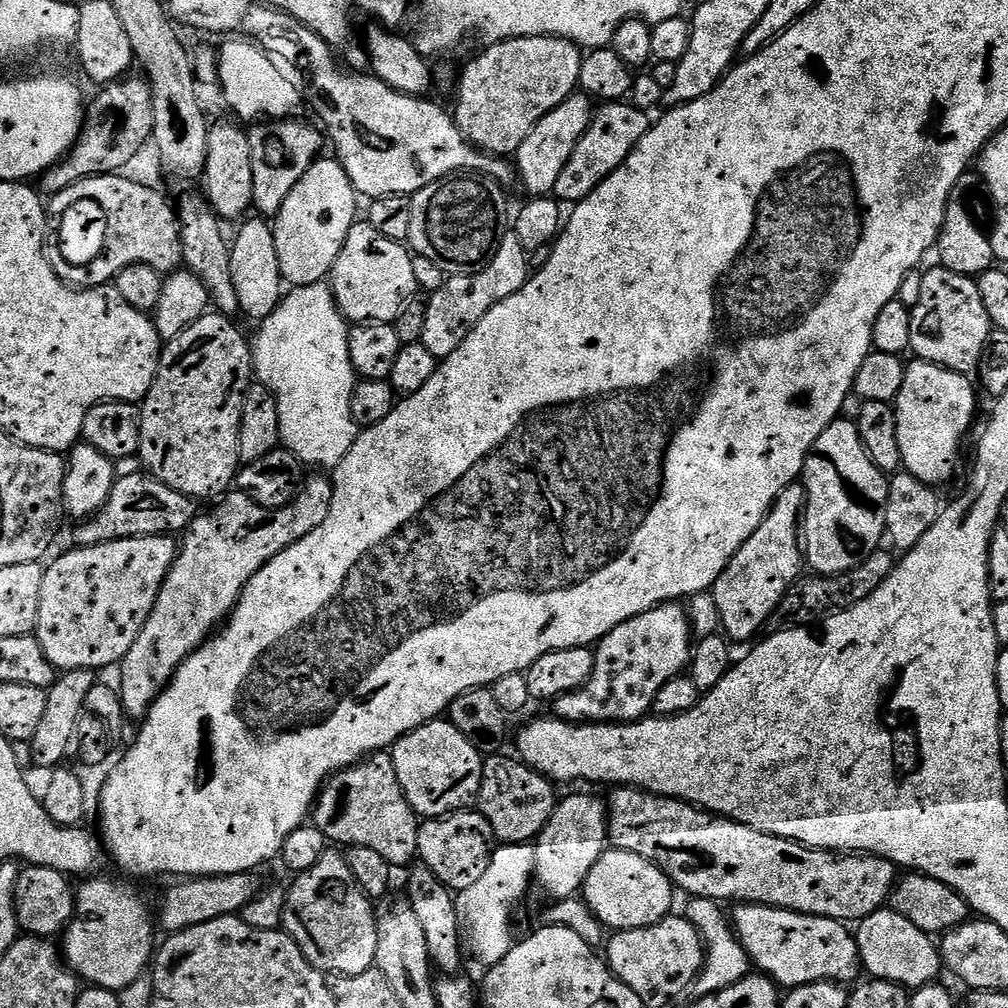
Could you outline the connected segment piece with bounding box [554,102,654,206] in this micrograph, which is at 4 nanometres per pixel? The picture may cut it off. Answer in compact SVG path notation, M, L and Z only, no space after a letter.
M608 102L603 105L604 108L595 113L592 118L592 124L586 130L586 134L574 146L574 154L566 162L566 170L558 177L556 183L555 199L561 202L567 202L575 206L589 196L596 187L607 176L614 174L622 162L642 142L642 138L651 130L654 120L651 115L642 110L638 110L631 102Z

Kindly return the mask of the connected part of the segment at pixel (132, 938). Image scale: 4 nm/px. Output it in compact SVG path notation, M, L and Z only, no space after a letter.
M88 878L84 884L75 889L76 914L72 917L71 924L64 929L62 941L62 956L67 967L75 972L81 981L97 988L110 988L122 990L130 986L138 977L145 975L144 968L153 963L154 944L152 948L152 924L154 928L154 916L148 913L146 905L140 901L140 896L128 884L120 880L96 880L100 878Z

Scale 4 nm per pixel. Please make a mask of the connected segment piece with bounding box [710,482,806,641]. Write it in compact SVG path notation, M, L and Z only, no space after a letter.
M797 482L784 489L768 517L761 522L758 530L754 530L754 534L750 534L750 538L736 551L726 570L722 570L712 585L710 591L718 602L720 623L733 641L748 640L756 635L759 637L788 589L801 579L802 517L805 507L803 483Z

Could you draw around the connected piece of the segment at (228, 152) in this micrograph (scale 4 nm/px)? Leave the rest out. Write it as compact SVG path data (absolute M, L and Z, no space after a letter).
M213 123L209 127L206 166L202 177L206 199L217 216L224 222L236 219L239 221L247 217L254 198L254 170L250 166L250 154L252 153L250 142L247 131L243 127L240 129L239 123L236 124Z

